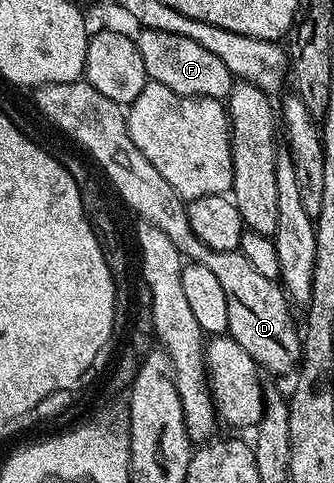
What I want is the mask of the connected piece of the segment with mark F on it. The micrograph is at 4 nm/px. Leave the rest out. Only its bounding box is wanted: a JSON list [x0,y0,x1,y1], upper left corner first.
[136,30,236,100]

